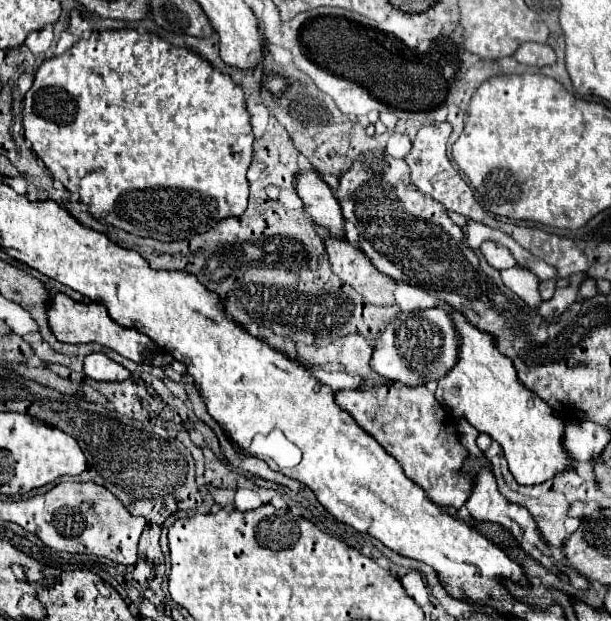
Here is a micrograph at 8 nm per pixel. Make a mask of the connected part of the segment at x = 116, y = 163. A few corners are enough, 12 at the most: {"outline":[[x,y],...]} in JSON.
{"outline":[[136,29],[42,61],[22,123],[102,223],[242,215],[244,91]]}

